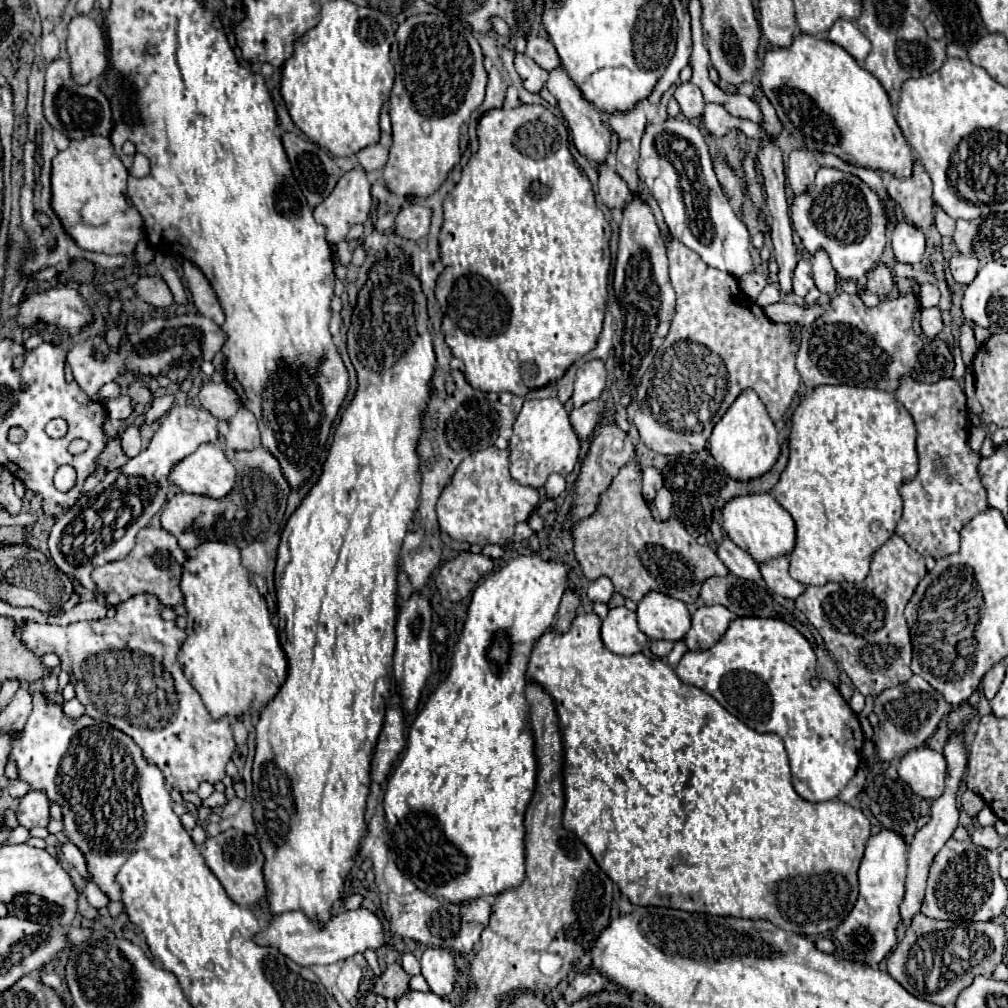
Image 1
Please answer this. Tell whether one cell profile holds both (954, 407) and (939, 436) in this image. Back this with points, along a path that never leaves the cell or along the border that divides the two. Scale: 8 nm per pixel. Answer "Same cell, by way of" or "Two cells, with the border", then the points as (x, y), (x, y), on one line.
Same cell, by way of (952, 424)

